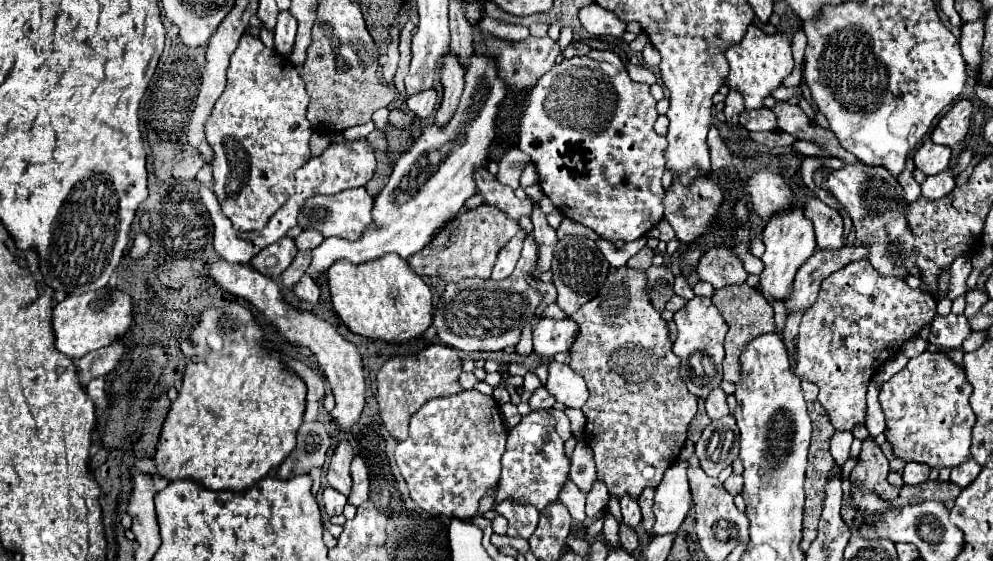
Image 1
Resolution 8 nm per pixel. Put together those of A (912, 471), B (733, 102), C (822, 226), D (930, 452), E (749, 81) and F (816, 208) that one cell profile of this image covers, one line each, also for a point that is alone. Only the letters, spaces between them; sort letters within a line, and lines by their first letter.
A
B
C F
D
E

